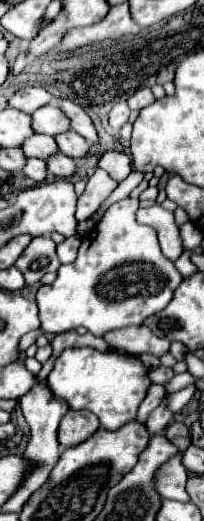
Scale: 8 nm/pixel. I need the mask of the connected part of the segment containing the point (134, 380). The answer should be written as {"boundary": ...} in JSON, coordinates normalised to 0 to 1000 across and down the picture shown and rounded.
{"boundary":[[[451,668],[314,672],[275,691],[265,710],[225,722],[225,741],[245,749],[255,749],[255,733],[284,733],[265,741],[265,760],[353,764],[353,787],[441,787],[490,802],[500,821],[520,825],[578,825],[618,810],[657,806],[667,787],[706,768],[716,749],[745,737],[725,726],[725,706],[696,699],[676,683],[647,683],[608,672],[480,676]]]}

